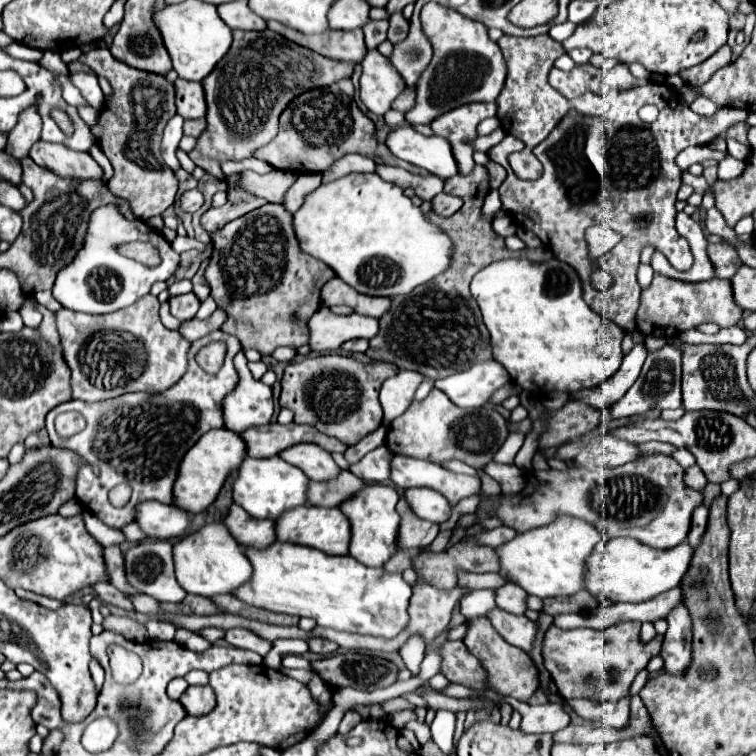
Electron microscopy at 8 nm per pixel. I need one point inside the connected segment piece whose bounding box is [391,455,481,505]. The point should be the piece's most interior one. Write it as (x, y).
(407, 472)

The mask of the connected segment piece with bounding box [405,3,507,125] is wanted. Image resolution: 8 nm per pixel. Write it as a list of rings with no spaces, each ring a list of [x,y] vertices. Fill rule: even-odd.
[[[437,3],[421,9],[421,23],[433,45],[433,61],[417,83],[417,103],[405,115],[407,123],[431,123],[441,113],[469,101],[495,101],[505,85],[507,63],[499,45],[489,39],[487,27]]]

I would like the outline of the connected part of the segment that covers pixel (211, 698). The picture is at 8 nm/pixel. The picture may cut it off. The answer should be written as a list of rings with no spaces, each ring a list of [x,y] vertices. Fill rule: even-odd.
[[[209,685],[205,687],[189,687],[183,695],[181,695],[181,705],[185,707],[187,715],[199,717],[199,715],[207,715],[209,711],[213,711],[215,707],[215,693]]]

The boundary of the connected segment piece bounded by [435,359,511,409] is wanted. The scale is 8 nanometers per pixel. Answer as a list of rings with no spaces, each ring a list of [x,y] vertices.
[[[487,359],[475,363],[467,371],[449,375],[445,379],[437,379],[435,387],[447,393],[447,397],[455,405],[477,409],[487,405],[491,401],[491,395],[505,383],[509,383],[509,379],[511,377],[507,369],[499,361]]]

